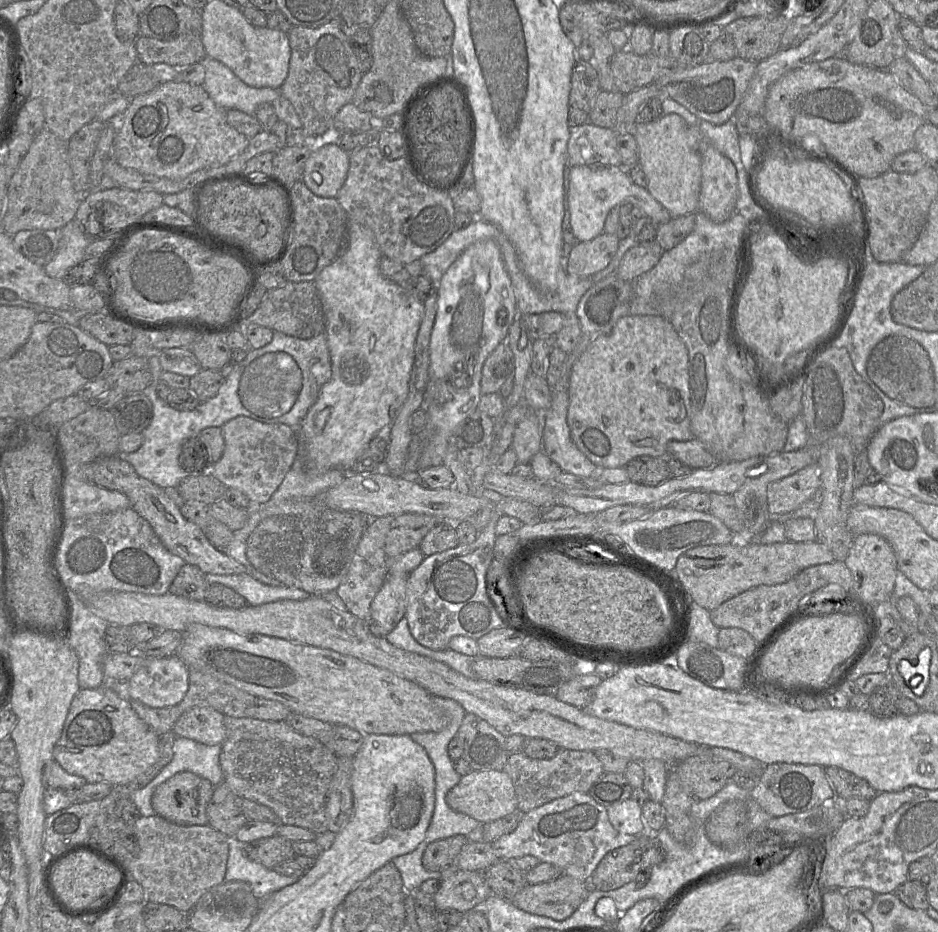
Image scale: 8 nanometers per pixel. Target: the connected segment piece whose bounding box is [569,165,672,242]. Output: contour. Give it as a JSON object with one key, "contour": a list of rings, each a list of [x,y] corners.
{"contour":[[[573,166],[569,181],[570,225],[573,235],[579,242],[586,242],[604,233],[608,213],[616,206],[629,203],[640,208],[649,221],[656,224],[667,222],[672,217],[650,193],[636,185],[622,167]]]}

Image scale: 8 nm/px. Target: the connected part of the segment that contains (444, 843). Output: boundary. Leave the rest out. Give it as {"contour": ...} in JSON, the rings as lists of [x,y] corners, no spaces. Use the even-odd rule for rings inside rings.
{"contour":[[[455,835],[430,843],[422,856],[423,866],[430,871],[455,868],[454,862],[468,842],[467,836]]]}

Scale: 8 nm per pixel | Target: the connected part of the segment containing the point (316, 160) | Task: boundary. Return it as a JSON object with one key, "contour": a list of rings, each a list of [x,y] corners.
{"contour":[[[320,143],[305,162],[301,181],[315,195],[336,198],[350,164],[350,153],[337,143]]]}

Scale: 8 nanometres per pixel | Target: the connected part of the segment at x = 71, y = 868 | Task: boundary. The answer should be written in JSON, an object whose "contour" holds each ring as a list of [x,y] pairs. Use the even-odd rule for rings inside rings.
{"contour":[[[80,851],[62,860],[54,869],[52,882],[60,898],[70,907],[84,910],[109,894],[114,893],[121,884],[118,870],[87,851]]]}

